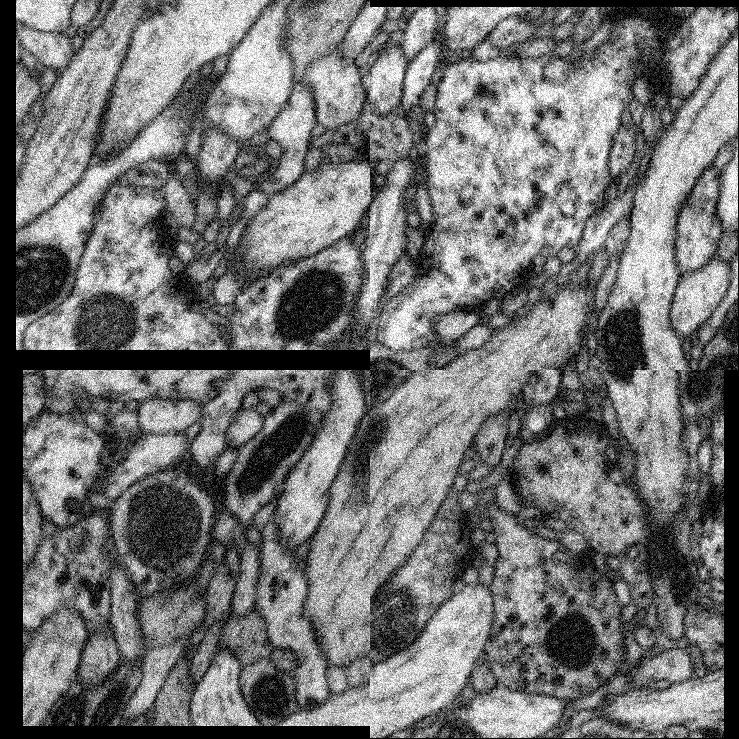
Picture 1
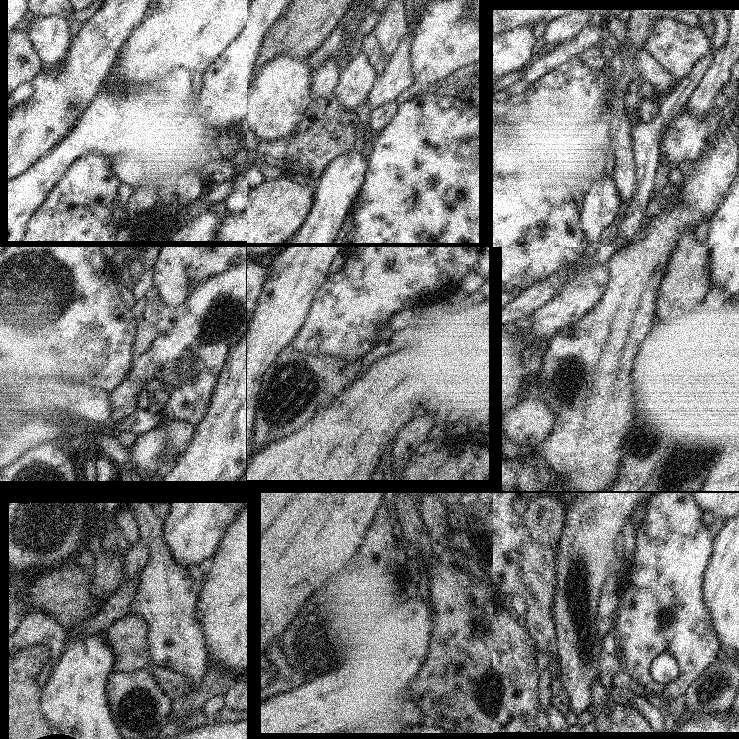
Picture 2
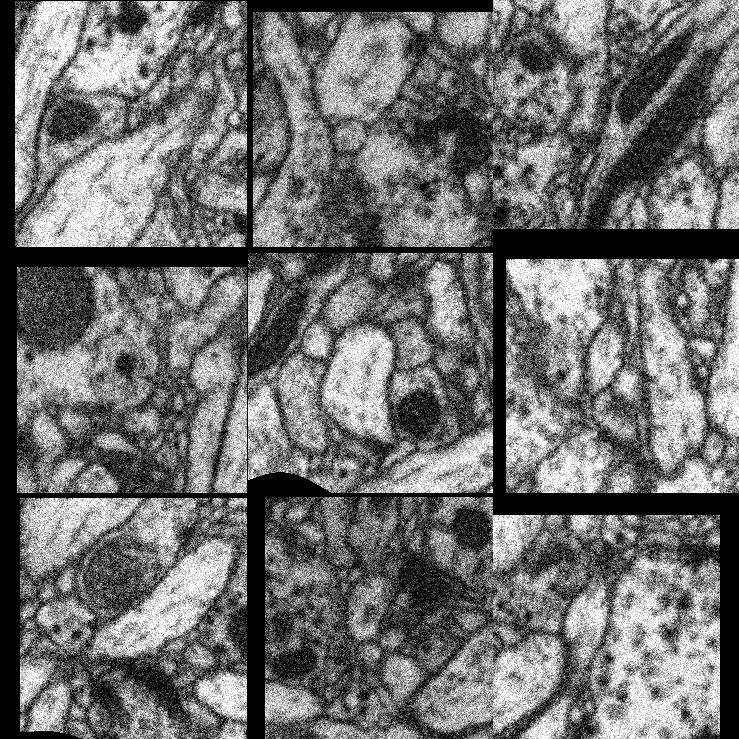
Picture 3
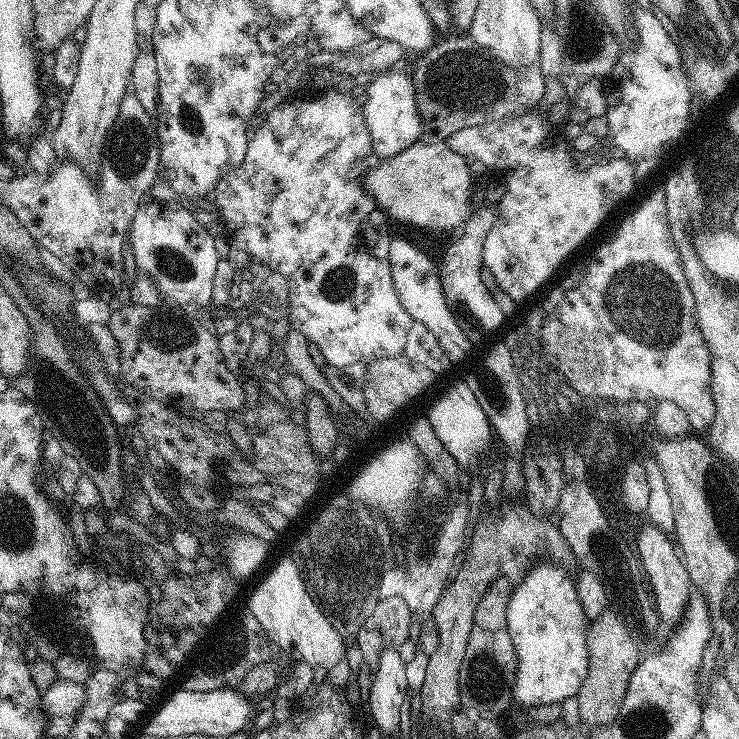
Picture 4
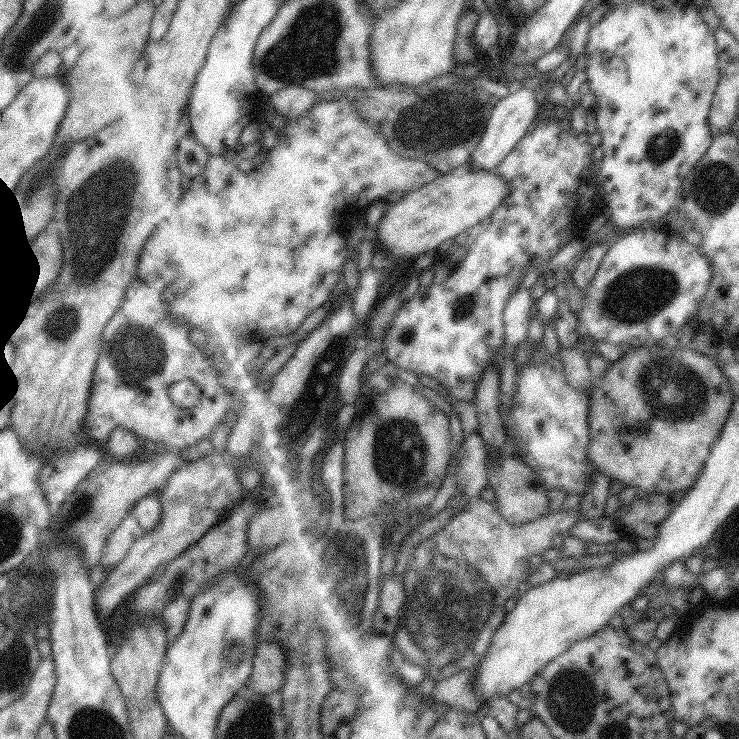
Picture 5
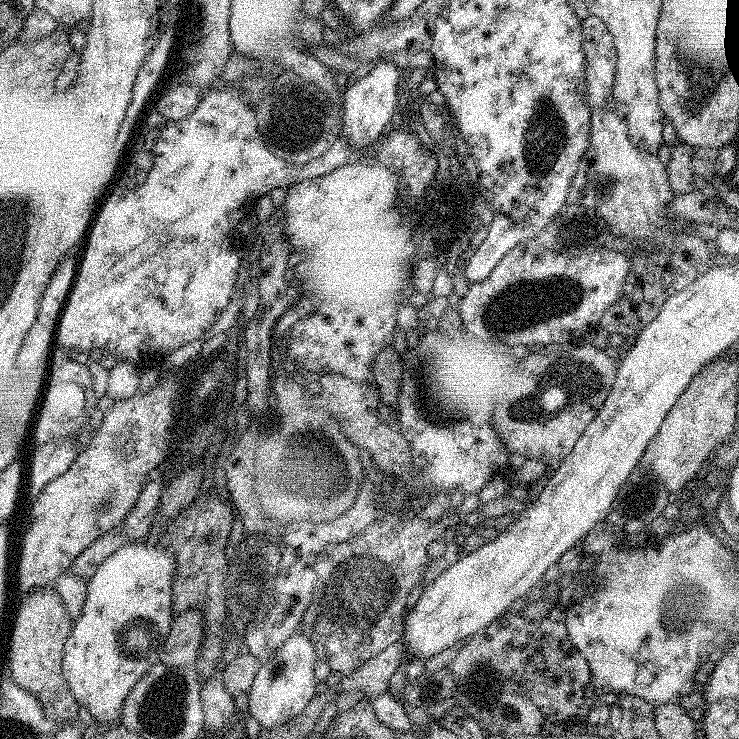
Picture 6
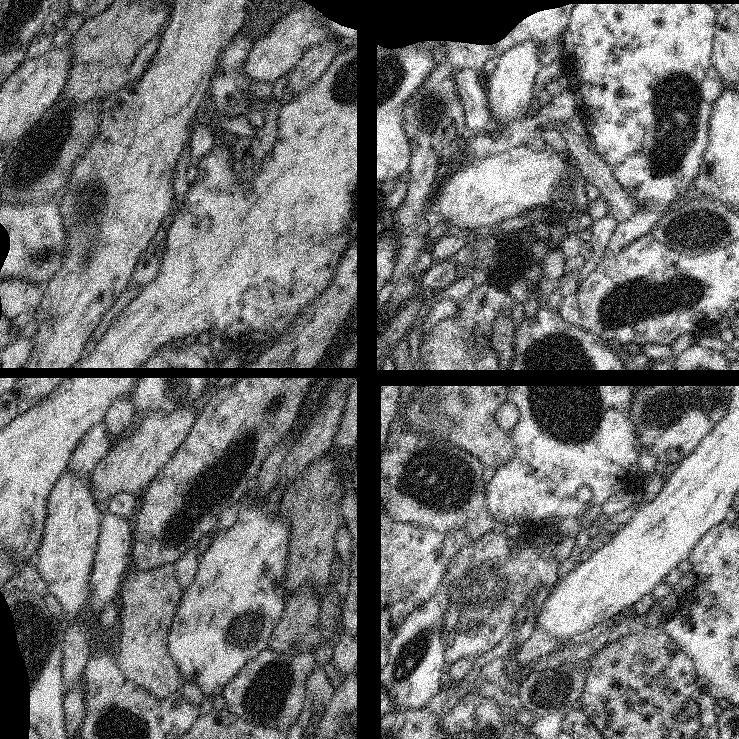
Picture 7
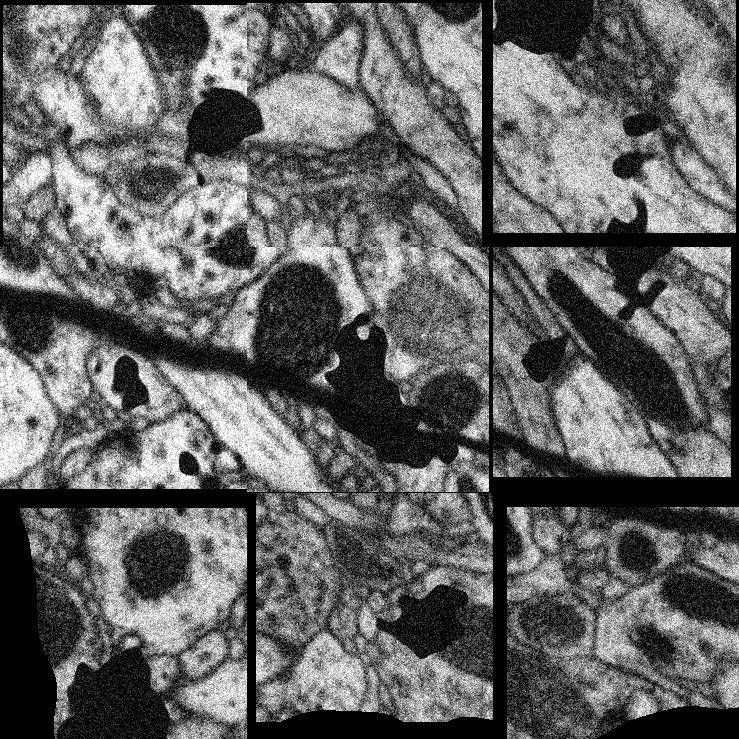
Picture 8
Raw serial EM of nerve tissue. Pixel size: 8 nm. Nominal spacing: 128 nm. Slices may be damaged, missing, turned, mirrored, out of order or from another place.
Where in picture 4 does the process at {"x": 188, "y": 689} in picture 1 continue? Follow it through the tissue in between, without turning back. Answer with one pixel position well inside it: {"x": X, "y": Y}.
{"x": 612, "y": 654}

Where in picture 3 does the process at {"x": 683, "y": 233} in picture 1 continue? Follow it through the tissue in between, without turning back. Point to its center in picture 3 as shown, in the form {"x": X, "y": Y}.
{"x": 678, "y": 423}

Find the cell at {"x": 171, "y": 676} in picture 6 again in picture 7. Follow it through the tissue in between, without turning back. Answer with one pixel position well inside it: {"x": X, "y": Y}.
{"x": 271, "y": 691}

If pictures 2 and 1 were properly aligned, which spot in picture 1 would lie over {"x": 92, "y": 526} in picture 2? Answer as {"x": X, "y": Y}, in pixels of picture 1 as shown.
{"x": 206, "y": 518}

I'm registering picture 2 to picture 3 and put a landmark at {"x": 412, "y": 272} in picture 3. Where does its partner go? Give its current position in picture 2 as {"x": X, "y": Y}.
{"x": 139, "y": 565}

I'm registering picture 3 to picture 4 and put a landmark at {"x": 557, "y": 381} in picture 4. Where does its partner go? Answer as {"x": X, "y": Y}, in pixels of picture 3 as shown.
{"x": 142, "y": 400}

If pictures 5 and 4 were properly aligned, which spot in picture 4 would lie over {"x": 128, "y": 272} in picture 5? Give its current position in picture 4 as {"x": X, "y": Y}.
{"x": 667, "y": 223}

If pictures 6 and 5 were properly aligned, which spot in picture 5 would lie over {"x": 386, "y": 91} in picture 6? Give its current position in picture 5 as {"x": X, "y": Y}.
{"x": 537, "y": 97}

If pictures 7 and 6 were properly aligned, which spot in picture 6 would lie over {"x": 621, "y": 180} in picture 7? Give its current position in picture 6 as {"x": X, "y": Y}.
{"x": 493, "y": 185}

